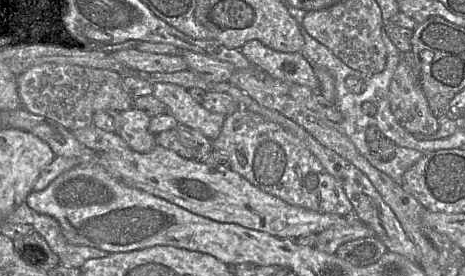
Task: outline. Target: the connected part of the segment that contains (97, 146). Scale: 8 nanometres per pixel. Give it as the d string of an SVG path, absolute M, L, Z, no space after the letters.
M93 123L86 127L69 131L81 144L97 153L130 149L126 141L118 134L106 132L93 125Z

